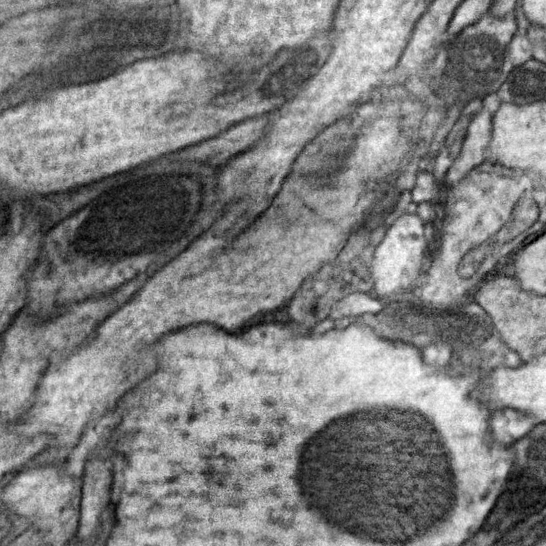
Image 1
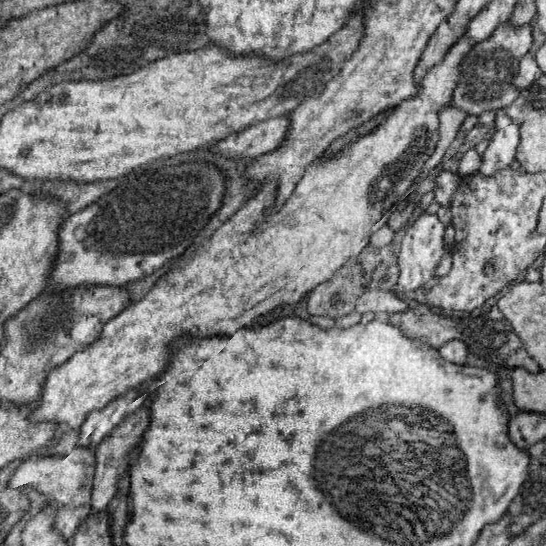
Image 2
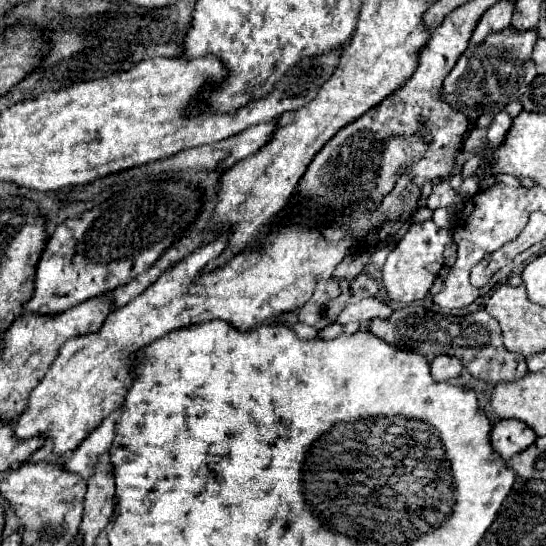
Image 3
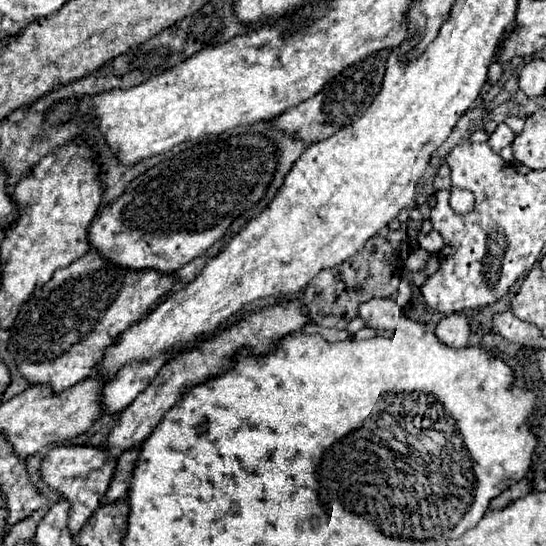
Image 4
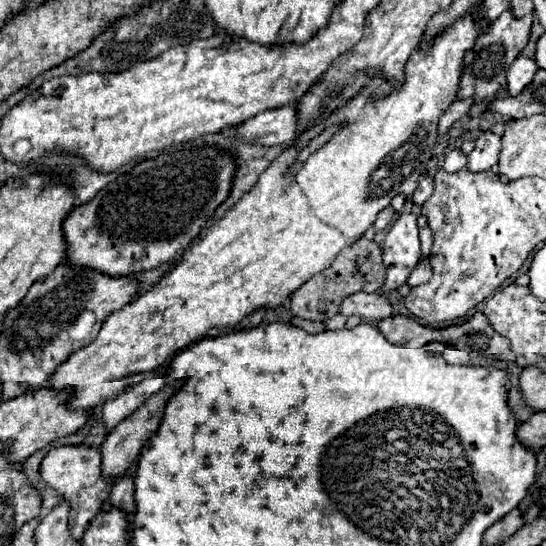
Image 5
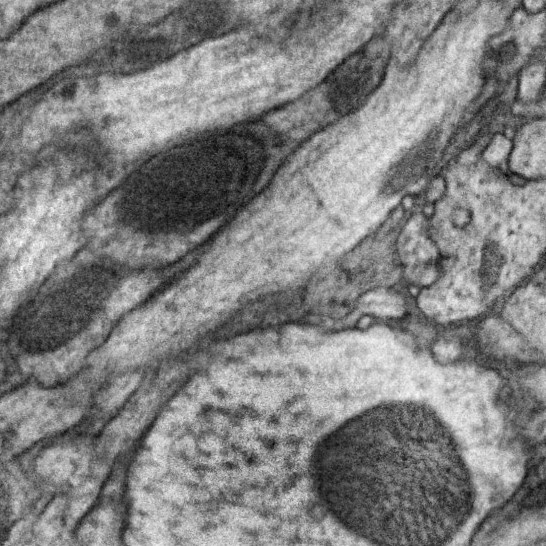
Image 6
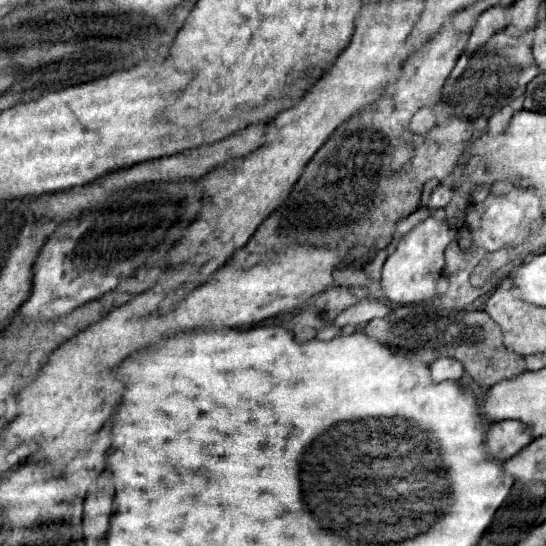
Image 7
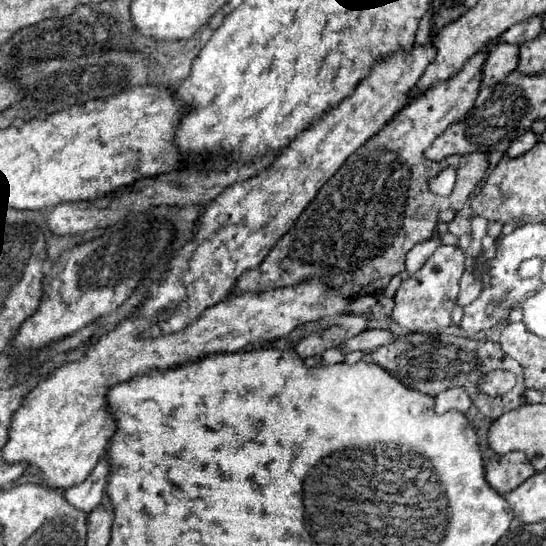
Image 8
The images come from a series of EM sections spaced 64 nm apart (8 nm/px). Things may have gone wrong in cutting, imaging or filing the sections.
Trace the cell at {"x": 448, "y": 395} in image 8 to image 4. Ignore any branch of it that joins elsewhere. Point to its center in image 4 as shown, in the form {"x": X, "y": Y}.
{"x": 455, "y": 330}

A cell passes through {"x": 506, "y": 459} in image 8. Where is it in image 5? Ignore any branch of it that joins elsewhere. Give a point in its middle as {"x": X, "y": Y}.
{"x": 543, "y": 429}

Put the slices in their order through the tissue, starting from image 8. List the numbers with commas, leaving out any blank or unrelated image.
8, 7, 3, 1, 2, 5, 6, 4

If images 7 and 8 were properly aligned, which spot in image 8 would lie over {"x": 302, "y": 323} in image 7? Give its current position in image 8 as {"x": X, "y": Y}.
{"x": 313, "y": 345}

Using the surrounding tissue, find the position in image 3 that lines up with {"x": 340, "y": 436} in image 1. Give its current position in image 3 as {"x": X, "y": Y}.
{"x": 346, "y": 439}

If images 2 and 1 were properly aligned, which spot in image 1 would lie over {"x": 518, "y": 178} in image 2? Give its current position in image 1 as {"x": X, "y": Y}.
{"x": 494, "y": 173}

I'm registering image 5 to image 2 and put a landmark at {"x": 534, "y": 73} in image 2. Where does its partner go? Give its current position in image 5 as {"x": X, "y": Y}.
{"x": 530, "y": 68}

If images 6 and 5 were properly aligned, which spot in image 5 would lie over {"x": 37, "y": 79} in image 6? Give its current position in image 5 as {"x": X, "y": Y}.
{"x": 26, "y": 79}

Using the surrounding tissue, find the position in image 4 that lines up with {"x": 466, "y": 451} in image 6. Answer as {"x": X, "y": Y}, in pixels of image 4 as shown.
{"x": 469, "y": 439}

